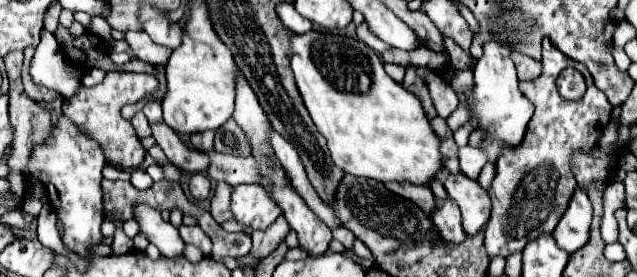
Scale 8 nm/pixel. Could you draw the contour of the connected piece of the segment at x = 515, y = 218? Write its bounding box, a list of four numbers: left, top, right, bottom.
[486,38,612,258]

